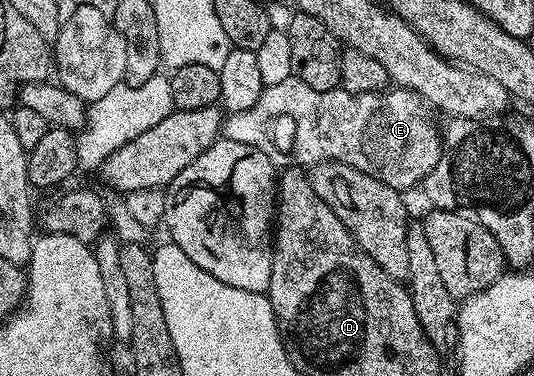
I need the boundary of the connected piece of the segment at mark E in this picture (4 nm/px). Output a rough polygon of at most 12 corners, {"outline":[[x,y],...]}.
{"outline":[[291,77],[222,135],[278,169],[343,163],[402,193],[442,156],[403,87]]}

